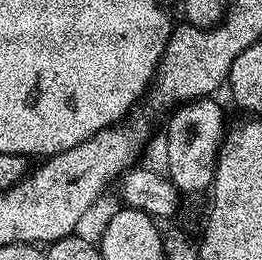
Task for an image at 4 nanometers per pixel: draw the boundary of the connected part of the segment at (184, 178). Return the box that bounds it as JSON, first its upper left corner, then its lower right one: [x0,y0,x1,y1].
[166,97,226,194]

